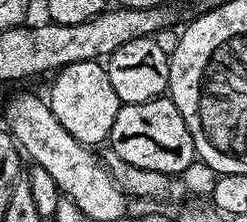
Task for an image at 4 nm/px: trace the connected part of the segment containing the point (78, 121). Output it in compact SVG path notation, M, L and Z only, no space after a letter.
M97 60L76 62L56 71L53 80L47 101L51 112L55 112L55 120L59 120L59 124L63 124L63 128L85 146L97 148L100 142L104 143L123 105L119 96L115 96L115 88L111 88L108 69Z

